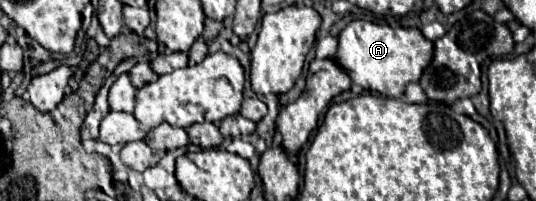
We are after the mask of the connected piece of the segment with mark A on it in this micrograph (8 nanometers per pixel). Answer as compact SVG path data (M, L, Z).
M352 20L338 36L338 52L336 52L336 62L348 72L350 80L366 90L376 90L382 96L390 98L400 98L410 82L418 82L424 68L430 64L434 52L434 44L422 36L418 28L390 28L390 26L380 26L368 20Z

